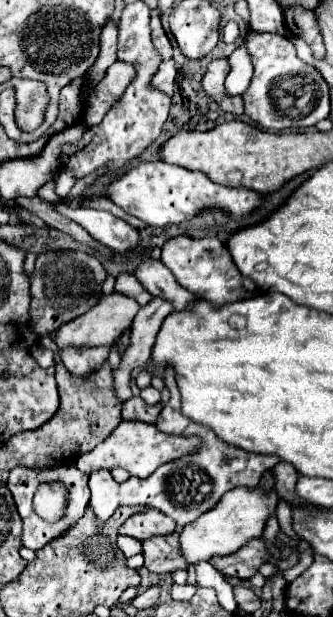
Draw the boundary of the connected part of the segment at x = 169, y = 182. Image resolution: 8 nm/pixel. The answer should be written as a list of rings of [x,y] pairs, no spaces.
[[[140,162],[140,166],[120,174],[106,188],[106,198],[120,206],[124,212],[140,218],[148,226],[168,226],[190,220],[204,208],[224,208],[232,216],[244,216],[260,206],[262,196],[248,188],[230,188],[210,182],[202,172],[190,172],[182,166],[168,162]]]

